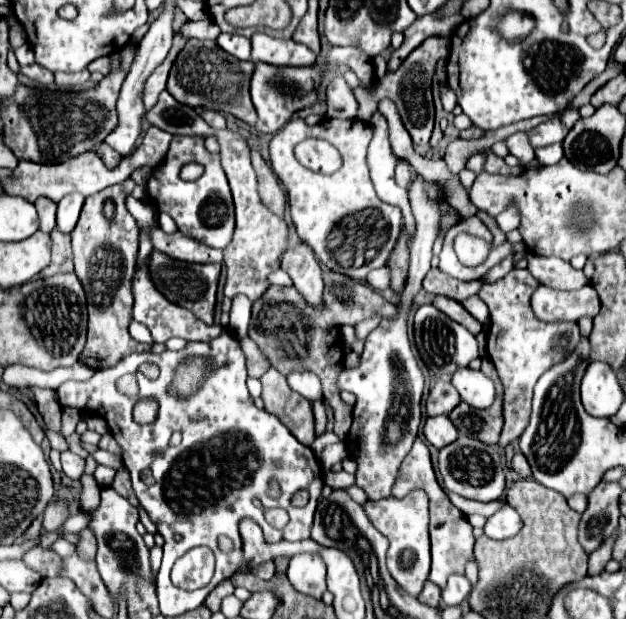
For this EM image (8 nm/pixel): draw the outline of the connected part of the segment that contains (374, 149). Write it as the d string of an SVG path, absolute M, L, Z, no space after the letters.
M376 111L369 121L373 129L373 138L368 147L367 162L370 176L376 188L376 194L382 202L394 204L404 214L404 224L408 232L408 248L412 246L414 238L414 216L408 202L408 192L404 188L398 188L394 182L394 166L398 158L390 150L388 142L388 124L384 116Z

